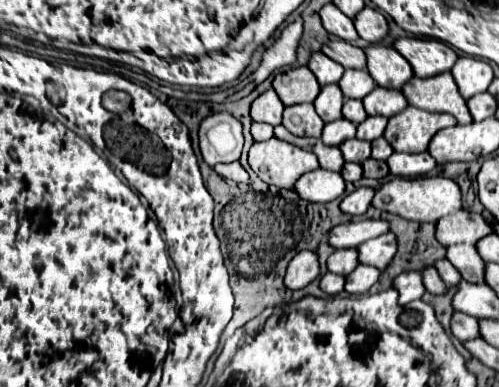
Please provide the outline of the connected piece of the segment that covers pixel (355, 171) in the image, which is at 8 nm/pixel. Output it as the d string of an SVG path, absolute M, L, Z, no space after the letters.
M346 163L340 175L344 177L344 181L358 181L362 177L362 167L358 163Z

